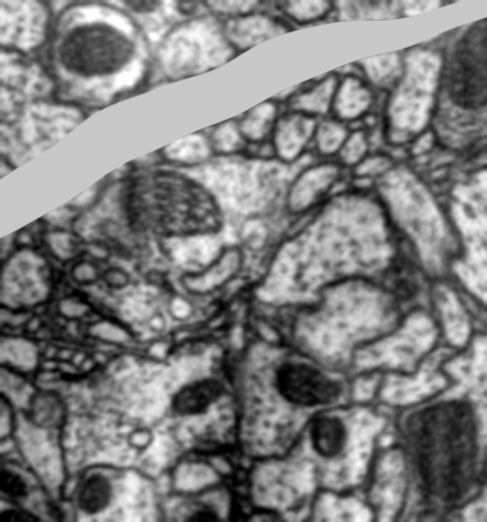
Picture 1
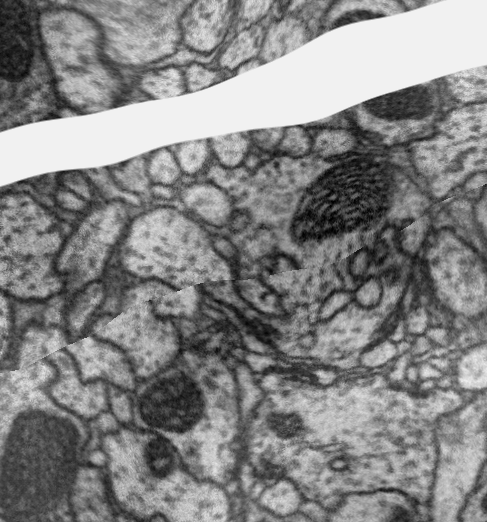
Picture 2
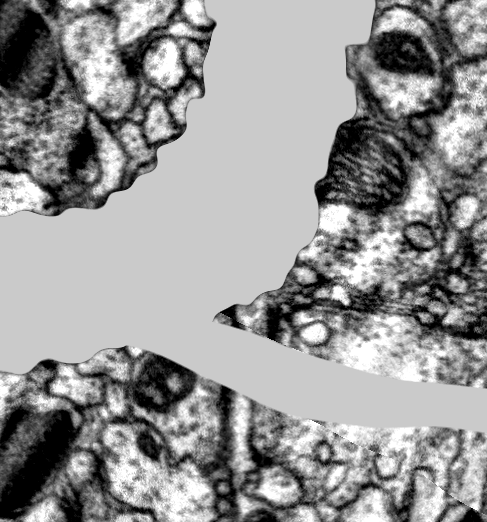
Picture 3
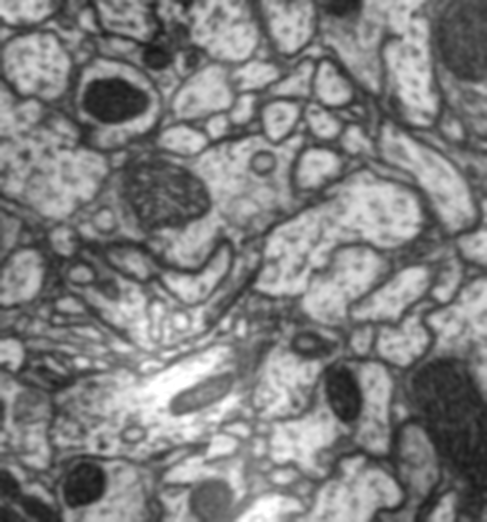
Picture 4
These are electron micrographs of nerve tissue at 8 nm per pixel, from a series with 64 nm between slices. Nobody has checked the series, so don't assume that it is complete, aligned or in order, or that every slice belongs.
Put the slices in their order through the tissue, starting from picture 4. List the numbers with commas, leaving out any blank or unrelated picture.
4, 1, 2, 3

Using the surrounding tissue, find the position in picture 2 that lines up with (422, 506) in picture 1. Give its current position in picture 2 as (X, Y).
(51, 521)

